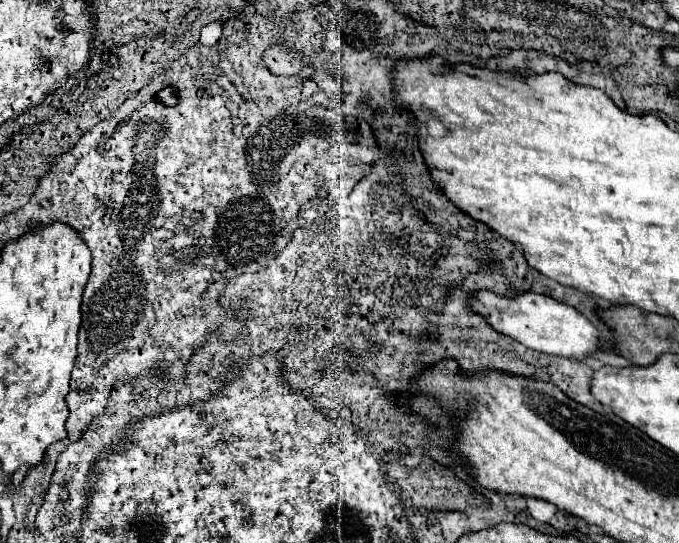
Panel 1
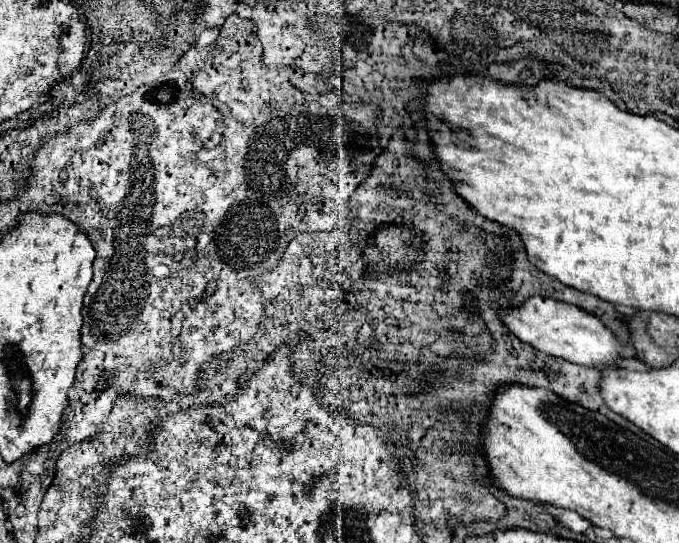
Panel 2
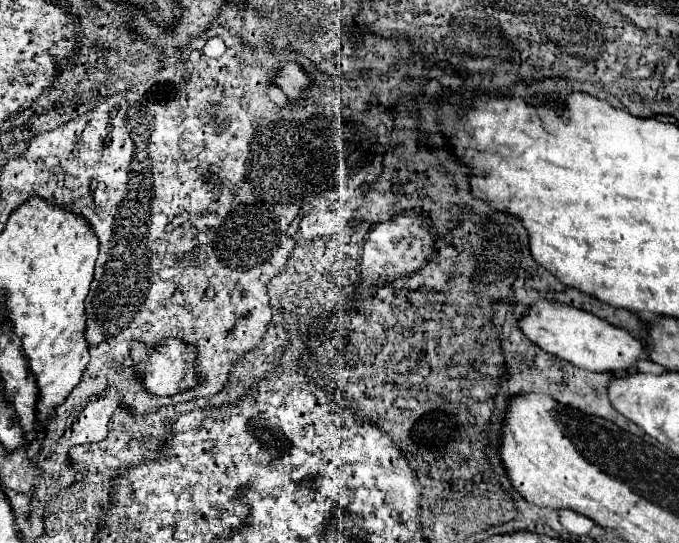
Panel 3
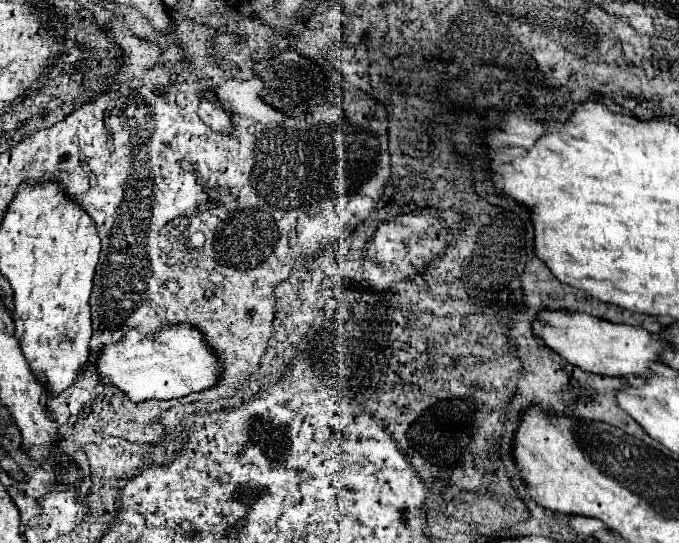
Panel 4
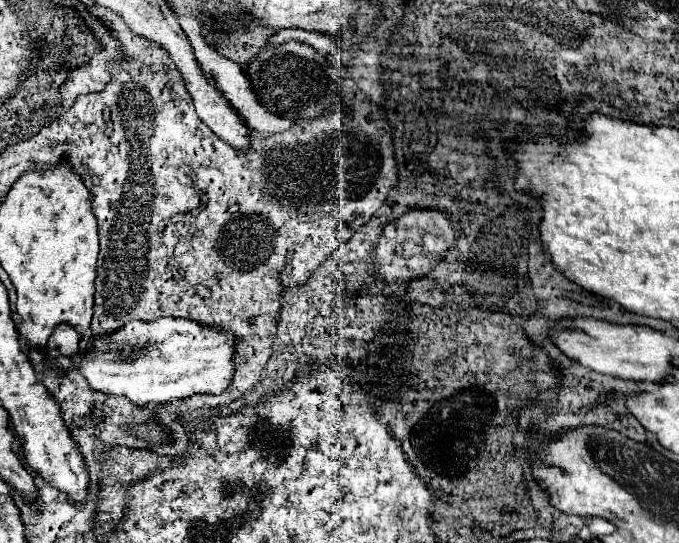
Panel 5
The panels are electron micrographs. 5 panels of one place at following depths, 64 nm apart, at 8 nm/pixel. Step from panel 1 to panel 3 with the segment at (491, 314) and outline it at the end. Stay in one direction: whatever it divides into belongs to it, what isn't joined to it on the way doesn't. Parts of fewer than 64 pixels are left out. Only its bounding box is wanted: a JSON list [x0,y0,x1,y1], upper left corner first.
[518,300,644,372]

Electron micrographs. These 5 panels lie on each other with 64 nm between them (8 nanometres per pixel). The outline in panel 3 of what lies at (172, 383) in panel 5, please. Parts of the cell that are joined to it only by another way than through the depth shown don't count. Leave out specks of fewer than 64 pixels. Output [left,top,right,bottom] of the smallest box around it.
[132,338,196,396]

